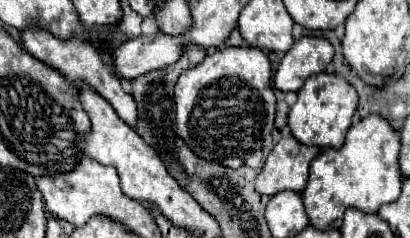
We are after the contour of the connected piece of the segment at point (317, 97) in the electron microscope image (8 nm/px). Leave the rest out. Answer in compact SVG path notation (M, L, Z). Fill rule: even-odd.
M316 74L310 76L302 90L298 92L296 104L290 108L288 126L296 140L308 146L318 148L340 148L344 144L344 136L352 124L352 116L358 106L358 94L352 84L336 74Z

